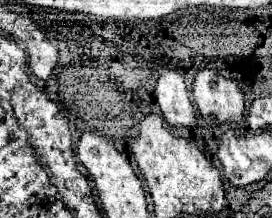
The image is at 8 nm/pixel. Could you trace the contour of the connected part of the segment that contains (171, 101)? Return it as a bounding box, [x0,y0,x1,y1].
[154,71,196,127]

